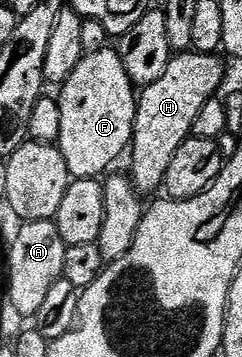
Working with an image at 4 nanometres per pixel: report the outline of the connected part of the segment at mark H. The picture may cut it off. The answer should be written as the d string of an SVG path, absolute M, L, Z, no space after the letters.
M195 50L174 54L163 77L140 92L131 144L133 160L127 168L138 192L162 190L167 165L171 165L175 149L192 136L199 109L218 94L217 90L225 79L225 67L217 58L216 54L204 55L202 51Z

